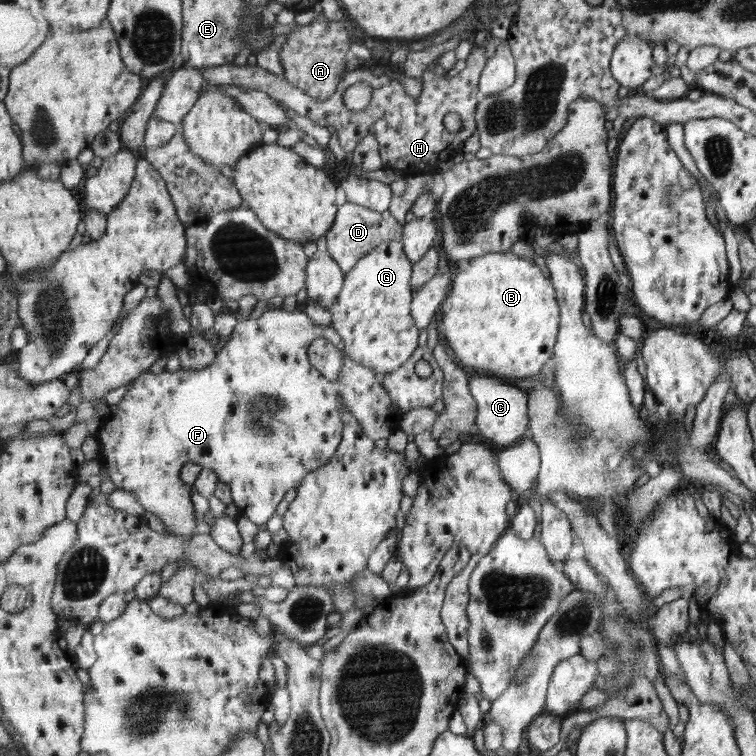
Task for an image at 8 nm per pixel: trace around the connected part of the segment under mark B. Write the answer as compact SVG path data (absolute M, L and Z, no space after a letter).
M513 252L489 254L471 260L469 268L457 274L451 282L451 291L449 291L447 301L443 304L442 312L443 318L440 320L440 325L437 329L443 334L447 342L449 342L448 345L454 351L455 356L459 359L459 364L461 362L464 369L471 368L474 372L482 372L489 377L499 377L502 379L505 378L505 376L507 376L507 378L527 378L527 376L540 374L543 366L545 366L551 358L554 358L562 317L559 300L557 300L556 288L554 287L552 279L545 275L545 272L543 272L535 262L531 262L531 260L527 260L527 258L520 259L519 256L513 254Z

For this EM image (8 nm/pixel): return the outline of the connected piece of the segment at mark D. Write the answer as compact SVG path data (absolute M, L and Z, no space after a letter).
M349 200L338 207L336 223L326 235L329 254L341 266L345 274L351 272L361 258L368 256L373 249L385 242L402 242L404 227L399 226L397 218L387 209L385 212L367 208Z

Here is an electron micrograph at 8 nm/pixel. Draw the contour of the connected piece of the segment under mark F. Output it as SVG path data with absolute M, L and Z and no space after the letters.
M267 307L265 312L258 319L244 319L235 327L234 333L227 343L218 351L215 363L211 364L203 371L193 371L187 369L179 369L176 372L163 372L162 374L153 374L150 370L138 376L130 385L129 390L124 394L121 403L116 405L114 413L106 418L103 426L99 428L96 439L99 444L99 457L104 461L108 474L112 482L119 489L133 492L137 495L139 503L145 507L147 511L155 514L164 524L165 531L171 534L184 534L185 536L194 536L198 531L197 522L195 522L195 506L191 502L191 487L185 484L181 478L181 471L187 463L200 464L201 466L213 469L217 476L225 484L232 488L233 503L239 506L241 516L246 516L257 525L267 524L271 517L277 512L277 506L283 502L285 494L291 488L301 486L303 479L313 471L325 466L334 454L340 448L340 444L344 438L344 418L342 410L346 408L364 428L364 433L373 440L381 440L381 438L389 438L389 434L393 434L395 430L400 429L403 412L394 403L389 396L387 389L384 387L384 375L375 373L372 369L363 367L353 361L349 354L345 352L345 376L341 376L338 380L329 380L327 377L313 367L309 357L309 347L315 339L335 338L337 346L345 346L345 341L341 338L340 333L332 325L321 326L315 324L315 320L311 316L307 316L298 310L289 312L289 310L275 309Z

